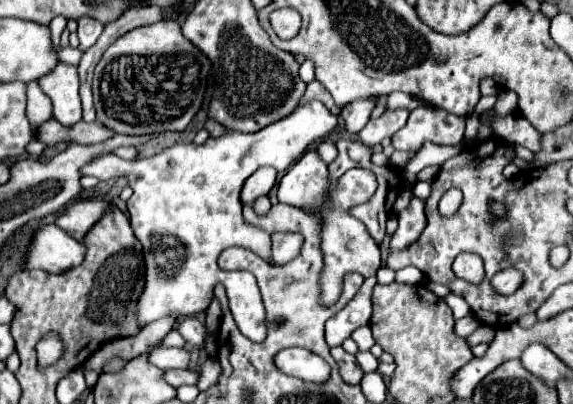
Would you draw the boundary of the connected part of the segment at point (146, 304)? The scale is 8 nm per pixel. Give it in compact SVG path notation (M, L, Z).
M310 101L306 105L300 105L294 115L288 115L286 119L280 119L278 123L272 123L256 133L238 133L238 131L226 131L220 137L208 137L206 143L194 145L194 143L178 143L154 157L148 159L136 159L136 161L124 161L114 155L104 155L94 159L94 163L86 163L80 173L82 175L98 175L98 165L102 175L126 175L128 185L132 187L132 197L128 199L128 215L130 225L134 231L134 237L142 243L142 257L144 257L144 289L138 297L138 311L136 321L140 327L146 327L158 319L164 317L184 317L184 315L198 315L204 313L214 299L214 287L222 283L226 287L228 299L230 299L230 311L238 319L238 329L242 335L246 335L250 341L262 341L266 337L266 311L262 307L260 291L256 285L254 275L248 271L224 271L218 267L218 255L226 247L244 247L250 251L256 251L262 259L270 259L270 235L266 231L250 227L242 219L242 201L240 191L244 181L260 167L270 165L278 173L286 171L304 151L310 143L326 137L336 129L338 117L328 111L328 107L320 101Z

